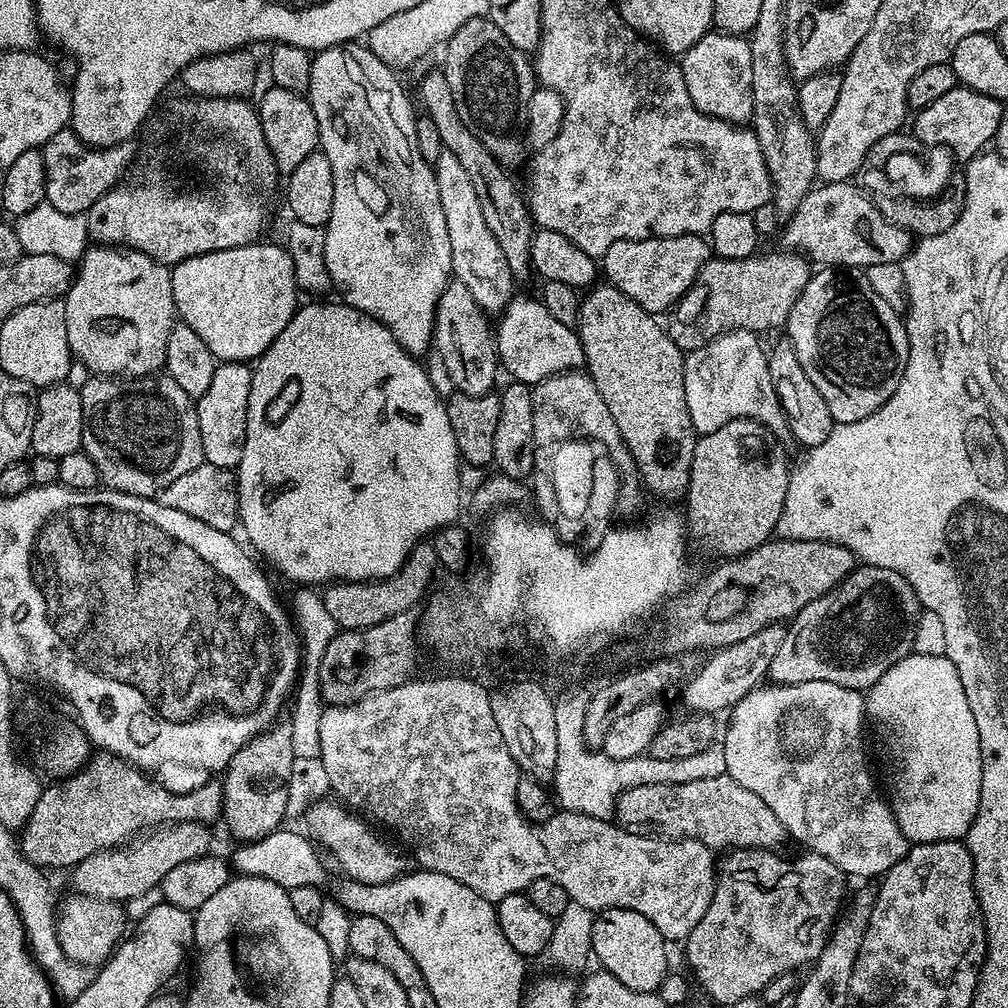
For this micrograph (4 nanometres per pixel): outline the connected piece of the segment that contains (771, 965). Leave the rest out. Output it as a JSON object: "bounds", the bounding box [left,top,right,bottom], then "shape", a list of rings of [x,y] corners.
{"bounds":[683,848,846,1006],"shape":[[[737,848],[735,850],[729,851],[727,853],[728,856],[725,860],[721,859],[718,864],[718,875],[716,878],[716,889],[714,890],[714,894],[710,898],[710,906],[706,906],[706,914],[702,914],[702,918],[698,922],[698,926],[694,926],[694,930],[690,930],[690,934],[688,935],[686,943],[683,945],[684,952],[688,955],[688,964],[692,967],[691,975],[694,977],[696,975],[696,980],[698,983],[704,987],[704,992],[709,996],[710,999],[713,1000],[716,1004],[728,1004],[728,1006],[735,1006],[736,1003],[740,1000],[746,1000],[752,997],[755,997],[757,994],[763,993],[764,989],[767,988],[768,984],[774,978],[778,978],[779,976],[786,976],[792,973],[795,973],[797,970],[795,968],[800,968],[805,964],[805,966],[811,965],[813,962],[820,959],[820,955],[822,954],[822,950],[828,944],[829,933],[832,931],[834,925],[837,923],[838,917],[841,915],[842,908],[840,908],[840,899],[844,896],[844,880],[846,881],[845,873],[841,872],[840,867],[836,865],[834,862],[830,862],[826,859],[825,856],[820,856],[816,852],[808,850],[803,854],[805,856],[796,856],[793,860],[787,860],[784,856],[779,856],[781,853],[776,850],[769,850],[766,848]]]}

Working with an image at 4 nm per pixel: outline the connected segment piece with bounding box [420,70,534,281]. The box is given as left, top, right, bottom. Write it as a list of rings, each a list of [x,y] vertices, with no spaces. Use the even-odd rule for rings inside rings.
[[[443,71],[428,72],[420,80],[420,100],[424,103],[423,115],[434,122],[438,134],[435,139],[440,148],[450,150],[454,158],[465,168],[470,182],[474,182],[474,190],[478,190],[478,202],[482,202],[482,214],[486,217],[486,226],[490,226],[490,234],[498,238],[498,246],[502,246],[502,254],[506,254],[506,262],[510,266],[510,274],[517,280],[524,280],[533,275],[532,267],[532,234],[534,221],[528,210],[525,197],[512,185],[512,180],[504,165],[500,164],[474,138],[470,126],[462,122],[458,114],[458,106],[454,106],[454,94],[450,90],[450,82],[446,82]]]

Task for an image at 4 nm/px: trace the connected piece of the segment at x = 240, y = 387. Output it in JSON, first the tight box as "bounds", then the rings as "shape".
{"bounds":[195,360,252,470],"shape":[[[230,360],[217,363],[214,370],[214,379],[210,382],[206,394],[202,394],[195,401],[196,413],[198,414],[198,430],[202,434],[202,450],[207,463],[236,470],[240,467],[240,459],[244,453],[246,442],[246,410],[250,402],[250,382],[252,381],[252,368],[247,363],[239,360]]]}

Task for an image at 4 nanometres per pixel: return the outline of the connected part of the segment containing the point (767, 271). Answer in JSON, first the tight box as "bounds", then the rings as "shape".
{"bounds":[665,250,812,354],"shape":[[[780,250],[745,259],[711,257],[699,272],[699,285],[704,288],[704,302],[697,316],[680,318],[669,313],[665,331],[681,352],[687,354],[701,349],[723,334],[744,329],[764,334],[766,330],[785,327],[790,310],[808,285],[812,266],[807,257],[791,250]]]}

